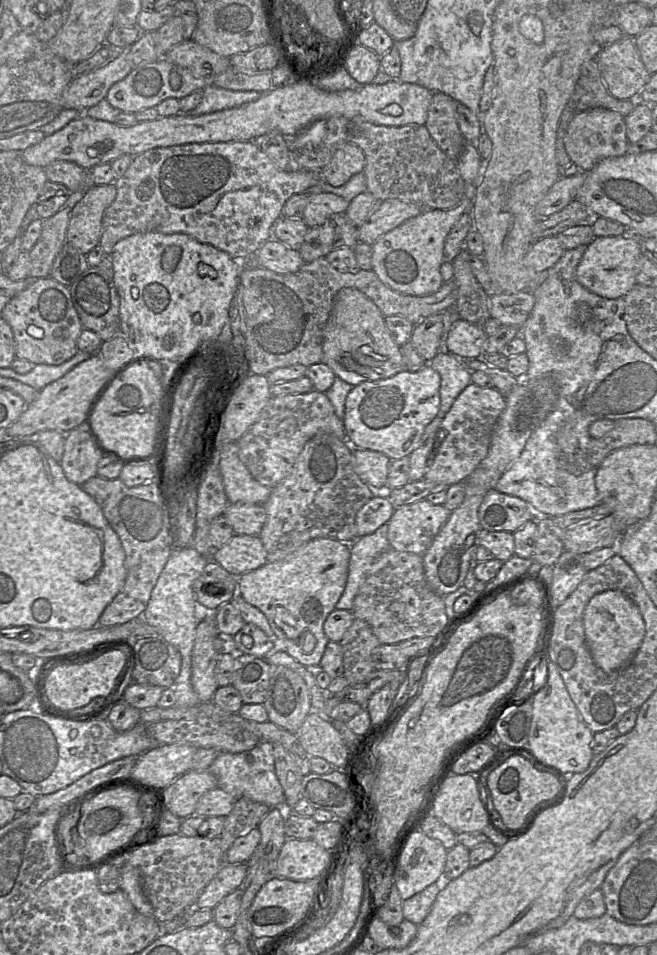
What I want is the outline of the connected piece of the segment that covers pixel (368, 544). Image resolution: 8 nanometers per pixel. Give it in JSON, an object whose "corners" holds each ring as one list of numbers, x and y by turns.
{"corners":[[385,523,373,533,359,537,350,543,347,582,336,609,352,612,354,599,366,580,367,571,382,553,392,549,387,534,388,523]]}

